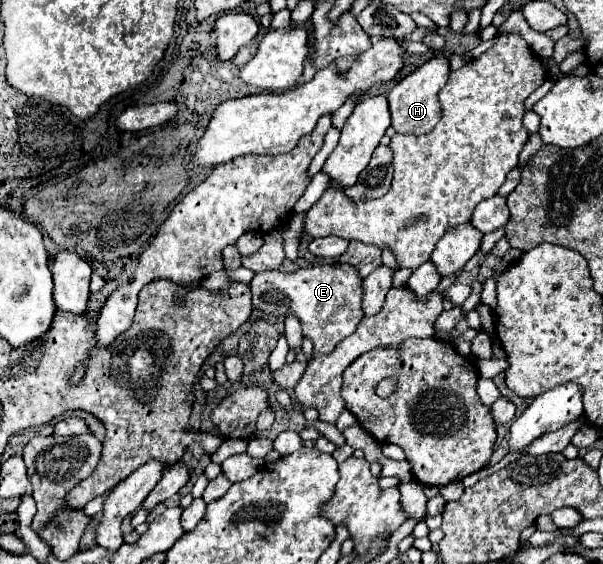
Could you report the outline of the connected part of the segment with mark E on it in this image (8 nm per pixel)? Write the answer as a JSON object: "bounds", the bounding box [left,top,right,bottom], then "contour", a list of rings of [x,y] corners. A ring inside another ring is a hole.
{"bounds":[251,264,365,354],"contour":[[[313,264],[303,266],[297,272],[261,272],[251,282],[253,308],[285,318],[289,312],[295,314],[303,326],[303,336],[313,342],[315,354],[329,354],[335,346],[351,336],[357,324],[365,318],[363,314],[363,278],[351,264]]]}

